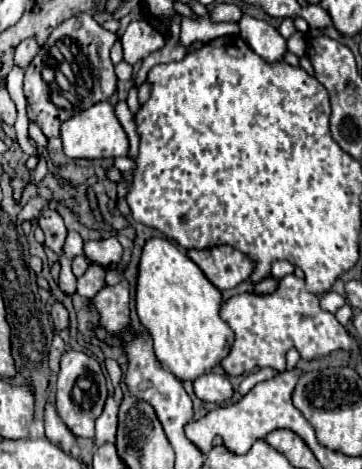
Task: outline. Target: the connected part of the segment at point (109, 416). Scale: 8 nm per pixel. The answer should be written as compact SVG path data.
M108 398L104 412L96 420L96 436L94 436L96 446L116 442L116 414L118 414L118 404L114 402L114 398Z

